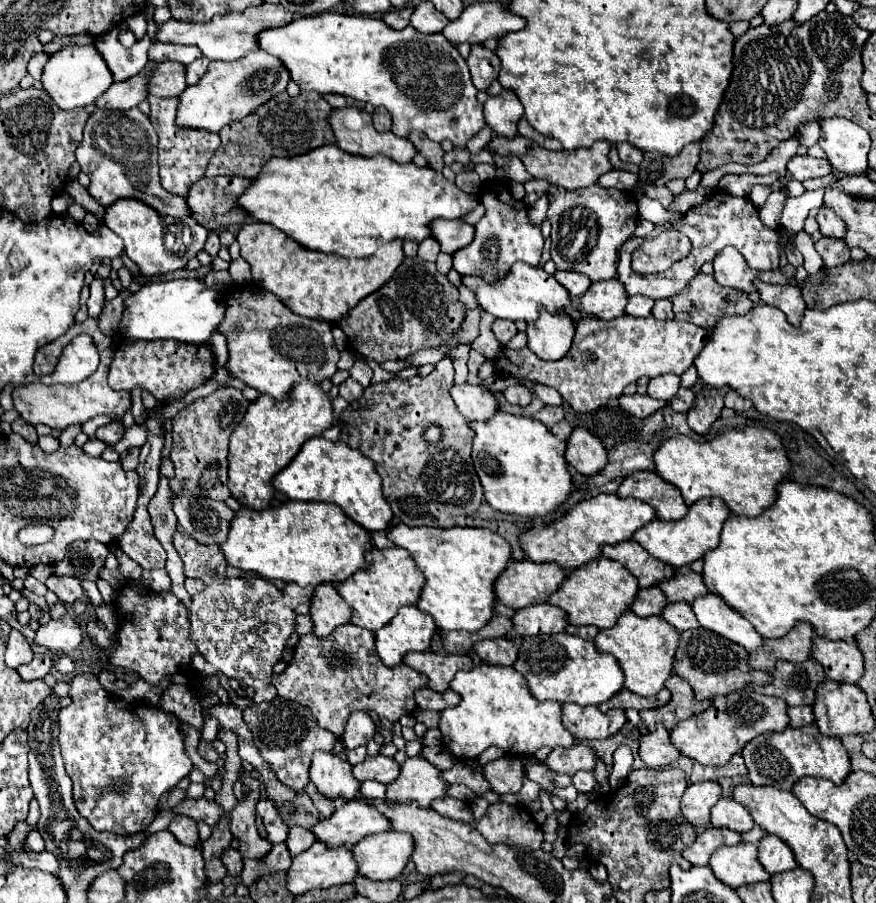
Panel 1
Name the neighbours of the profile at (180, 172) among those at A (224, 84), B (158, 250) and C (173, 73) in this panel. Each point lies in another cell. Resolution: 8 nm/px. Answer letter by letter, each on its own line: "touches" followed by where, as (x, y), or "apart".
A: touches (188, 126)
B: apart
C: touches (163, 97)

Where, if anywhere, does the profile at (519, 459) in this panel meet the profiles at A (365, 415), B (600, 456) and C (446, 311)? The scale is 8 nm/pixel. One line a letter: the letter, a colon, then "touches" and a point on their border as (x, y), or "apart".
A: touches (473, 463)
B: touches (566, 458)
C: apart

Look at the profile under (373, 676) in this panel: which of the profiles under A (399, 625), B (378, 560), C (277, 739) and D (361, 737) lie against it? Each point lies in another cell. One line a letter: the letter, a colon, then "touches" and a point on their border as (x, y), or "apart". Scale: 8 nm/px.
A: touches (378, 654)
B: touches (360, 626)
C: touches (310, 713)
D: touches (348, 718)

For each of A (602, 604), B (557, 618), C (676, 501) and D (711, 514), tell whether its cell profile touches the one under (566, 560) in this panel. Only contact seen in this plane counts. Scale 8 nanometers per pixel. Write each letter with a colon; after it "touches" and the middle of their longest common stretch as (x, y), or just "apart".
A: touches (584, 564)
B: apart
C: touches (639, 499)
D: touches (641, 527)

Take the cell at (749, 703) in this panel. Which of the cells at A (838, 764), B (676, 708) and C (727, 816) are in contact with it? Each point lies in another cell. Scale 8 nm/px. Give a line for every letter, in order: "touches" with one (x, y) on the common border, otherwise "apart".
A: touches (763, 733)
B: touches (691, 715)
C: apart

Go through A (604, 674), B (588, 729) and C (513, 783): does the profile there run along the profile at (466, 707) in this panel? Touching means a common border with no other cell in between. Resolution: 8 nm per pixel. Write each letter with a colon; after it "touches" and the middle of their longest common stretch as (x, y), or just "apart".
A: touches (530, 689)
B: touches (565, 727)
C: touches (513, 755)

